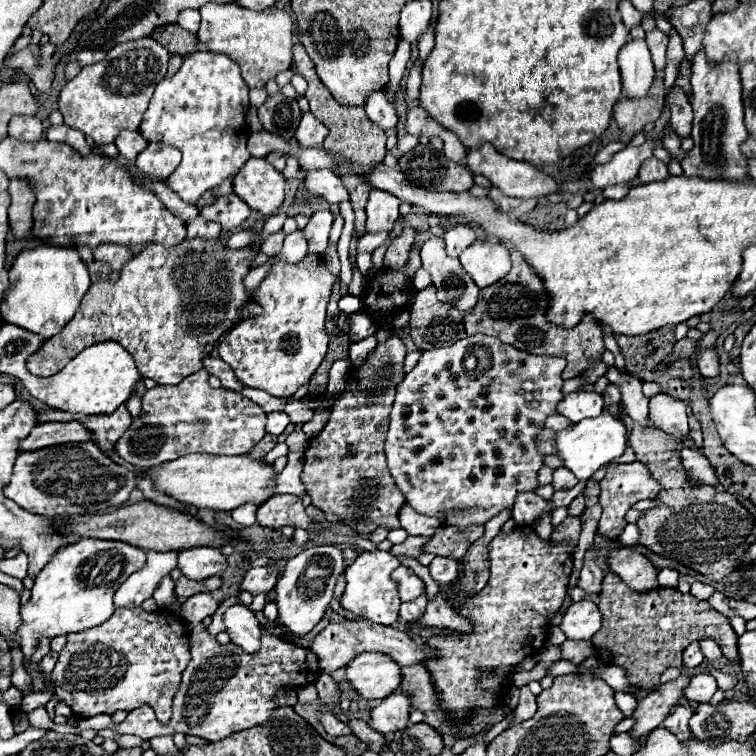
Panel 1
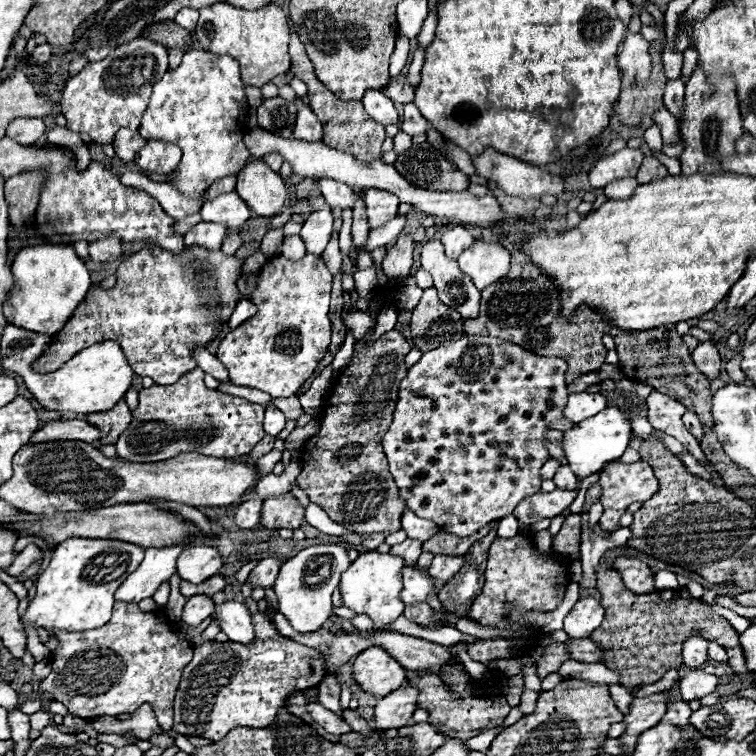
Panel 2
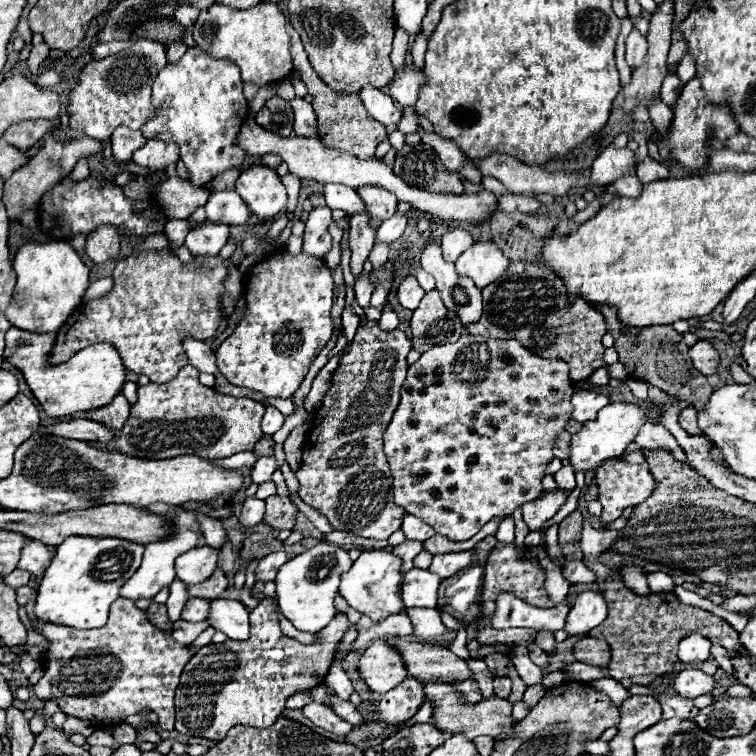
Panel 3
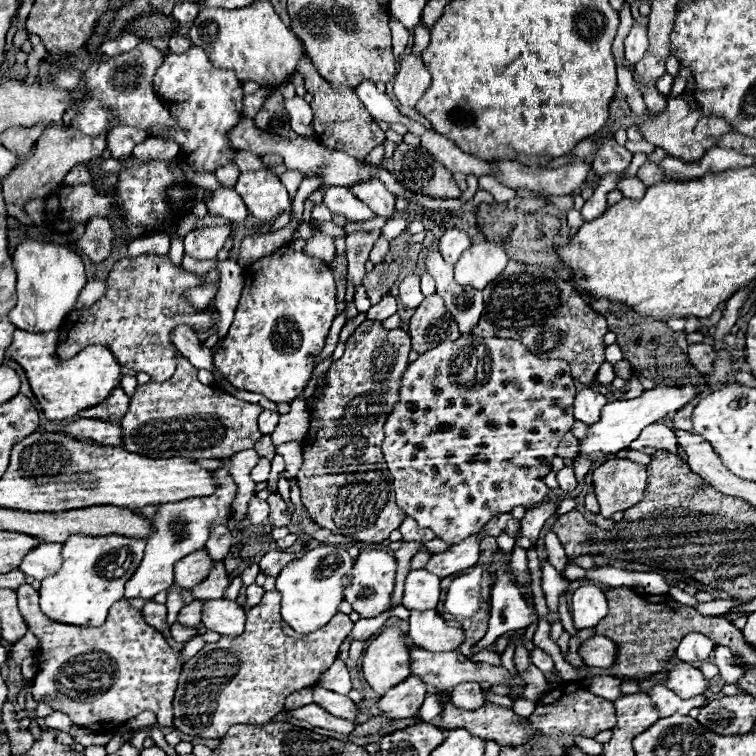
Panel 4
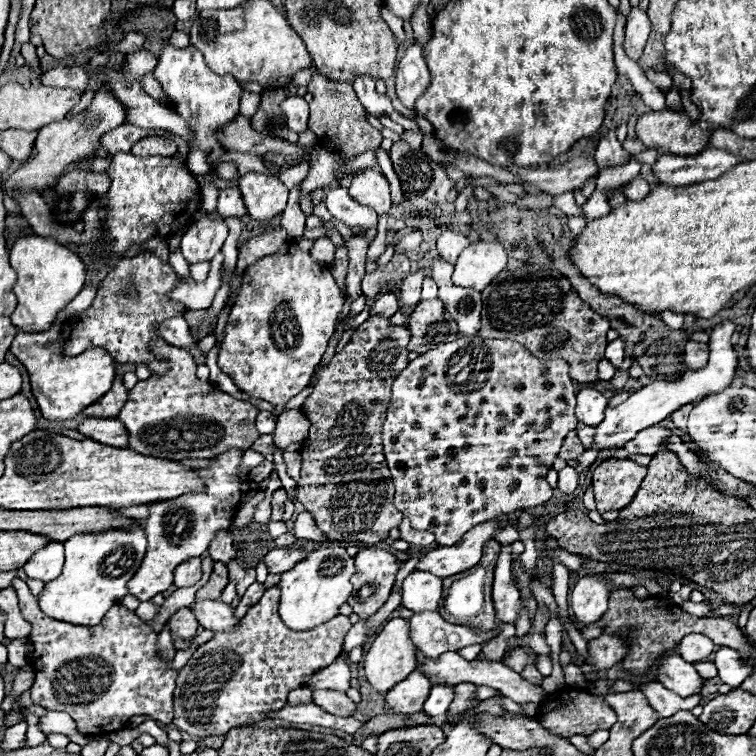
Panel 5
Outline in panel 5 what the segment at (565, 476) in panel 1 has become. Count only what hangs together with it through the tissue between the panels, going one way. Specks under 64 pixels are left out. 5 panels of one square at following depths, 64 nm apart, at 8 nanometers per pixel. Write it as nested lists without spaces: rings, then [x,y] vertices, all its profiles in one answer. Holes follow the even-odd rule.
[[[566,466],[558,472],[558,490],[564,494],[572,494],[578,486],[578,472],[572,466]]]

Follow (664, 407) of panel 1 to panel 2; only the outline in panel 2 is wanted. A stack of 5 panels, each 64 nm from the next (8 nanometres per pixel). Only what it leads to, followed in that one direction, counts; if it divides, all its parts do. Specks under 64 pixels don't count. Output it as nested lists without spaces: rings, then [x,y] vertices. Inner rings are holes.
[[[652,392],[646,398],[646,404],[648,404],[648,420],[656,430],[662,430],[662,432],[674,436],[676,440],[680,440],[684,444],[686,450],[690,450],[690,454],[696,460],[702,460],[708,464],[708,460],[704,458],[704,452],[700,450],[700,442],[686,430],[686,426],[682,422],[686,406],[682,406],[680,402],[674,402],[672,398],[658,394],[658,392]]]

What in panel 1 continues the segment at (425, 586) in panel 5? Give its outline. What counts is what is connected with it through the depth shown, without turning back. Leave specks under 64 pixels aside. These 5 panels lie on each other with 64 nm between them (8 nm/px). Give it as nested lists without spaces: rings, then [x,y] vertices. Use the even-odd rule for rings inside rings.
[[[398,566],[392,574],[392,578],[398,582],[398,592],[400,592],[400,598],[402,602],[410,602],[414,600],[418,594],[424,592],[424,582],[406,566]]]

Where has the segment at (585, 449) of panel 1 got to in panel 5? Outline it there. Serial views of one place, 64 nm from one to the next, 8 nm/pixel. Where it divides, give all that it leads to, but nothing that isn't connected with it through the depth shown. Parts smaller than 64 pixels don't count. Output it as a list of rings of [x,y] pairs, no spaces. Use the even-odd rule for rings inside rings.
[[[724,320],[720,324],[714,326],[712,334],[710,334],[710,362],[706,368],[700,370],[690,370],[686,374],[682,374],[678,380],[674,382],[664,382],[664,380],[654,380],[648,386],[642,386],[640,390],[636,390],[628,400],[624,400],[622,404],[614,406],[614,408],[606,408],[604,412],[604,420],[596,426],[596,436],[594,436],[594,444],[590,448],[594,450],[610,450],[610,448],[624,448],[626,442],[634,440],[636,434],[648,426],[654,426],[662,420],[666,420],[674,410],[682,408],[684,404],[692,404],[704,396],[710,394],[718,394],[722,392],[726,386],[732,384],[734,376],[736,376],[736,352],[730,344],[730,336],[734,332],[734,322],[732,320]]]

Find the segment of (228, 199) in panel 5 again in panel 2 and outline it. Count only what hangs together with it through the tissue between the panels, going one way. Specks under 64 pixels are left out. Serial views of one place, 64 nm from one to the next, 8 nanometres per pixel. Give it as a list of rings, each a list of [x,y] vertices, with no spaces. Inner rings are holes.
[[[228,192],[216,196],[210,202],[204,202],[200,214],[204,222],[216,222],[216,224],[224,224],[226,228],[238,228],[244,226],[244,222],[250,218],[252,212],[246,206],[246,202],[238,198],[236,192]]]

